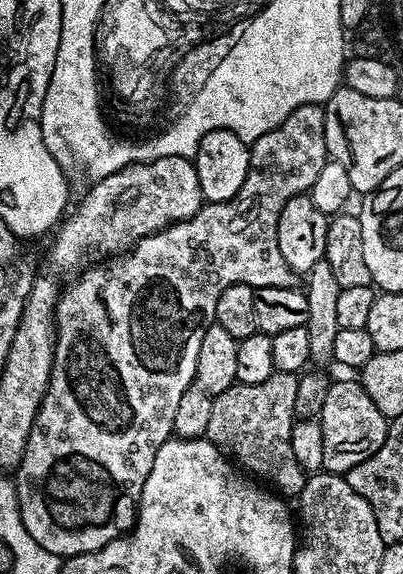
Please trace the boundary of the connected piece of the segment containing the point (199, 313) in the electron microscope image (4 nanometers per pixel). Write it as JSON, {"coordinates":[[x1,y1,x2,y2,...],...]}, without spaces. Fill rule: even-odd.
{"coordinates":[[310,103,309,105,301,105,297,109,293,109,293,113,289,113,289,117,285,117,285,121,281,121,281,125,277,129,273,129,269,133,265,133,261,137,257,137,257,141,250,144,251,160,249,161,249,173,245,177,245,185,241,185,241,189,229,201,224,203,207,203,203,208,196,213,191,219,186,219,183,223,174,223,172,227,166,227,163,231,158,231,155,235,145,237,139,243,135,244,130,251,120,254,118,257,108,258,106,261,100,262,98,265,92,265,82,272,74,280,75,287,68,286,66,290,59,296,59,303,55,307,55,364,51,370,51,387,45,393,41,409,35,418,33,429,29,433,29,445,23,454,21,465,17,469,17,490,19,493,19,512,21,513,21,521,25,525,25,529,29,529,29,537,33,537,33,541,37,541,37,545,41,545,49,553,60,557,70,557,72,555,80,555,81,553,89,553,90,551,99,551,105,545,109,545,109,541,119,539,122,535,127,534,135,525,135,516,139,514,139,498,143,496,143,486,145,485,145,477,149,477,149,469,153,469,153,457,157,457,157,449,161,449,161,445,173,435,173,413,177,413,177,405,181,401,181,393,185,393,185,389,189,389,195,383,195,370,197,369,197,352,201,349,201,341,205,338,205,333,208,327,215,322,215,310,217,309,217,297,221,297,221,293,225,293,225,289,229,289,229,285,249,285,256,289,261,287,295,287,297,281,297,273,289,265,285,265,285,257,281,257,281,249,277,245,277,221,281,217,281,209,285,209,285,201,289,201,295,195,302,195,310,192,313,181,317,181,317,176,321,173,321,169,325,169,328,161,327,146,325,145,325,117,323,116,323,107]]}

